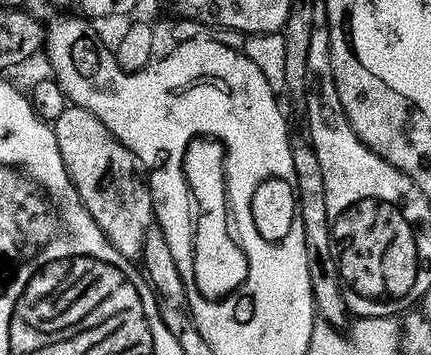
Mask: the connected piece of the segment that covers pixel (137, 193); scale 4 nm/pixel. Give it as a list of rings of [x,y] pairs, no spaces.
[[[72,106],[67,107],[61,118],[54,122],[54,129],[61,156],[71,180],[77,186],[82,204],[118,252],[131,260],[139,259],[145,251],[145,240],[156,217],[150,189],[143,181],[140,182],[136,174],[137,159],[108,129],[104,131],[102,144],[96,140],[80,142],[78,136],[82,134],[82,130],[74,130],[74,126],[70,124],[74,118],[70,114]]]

